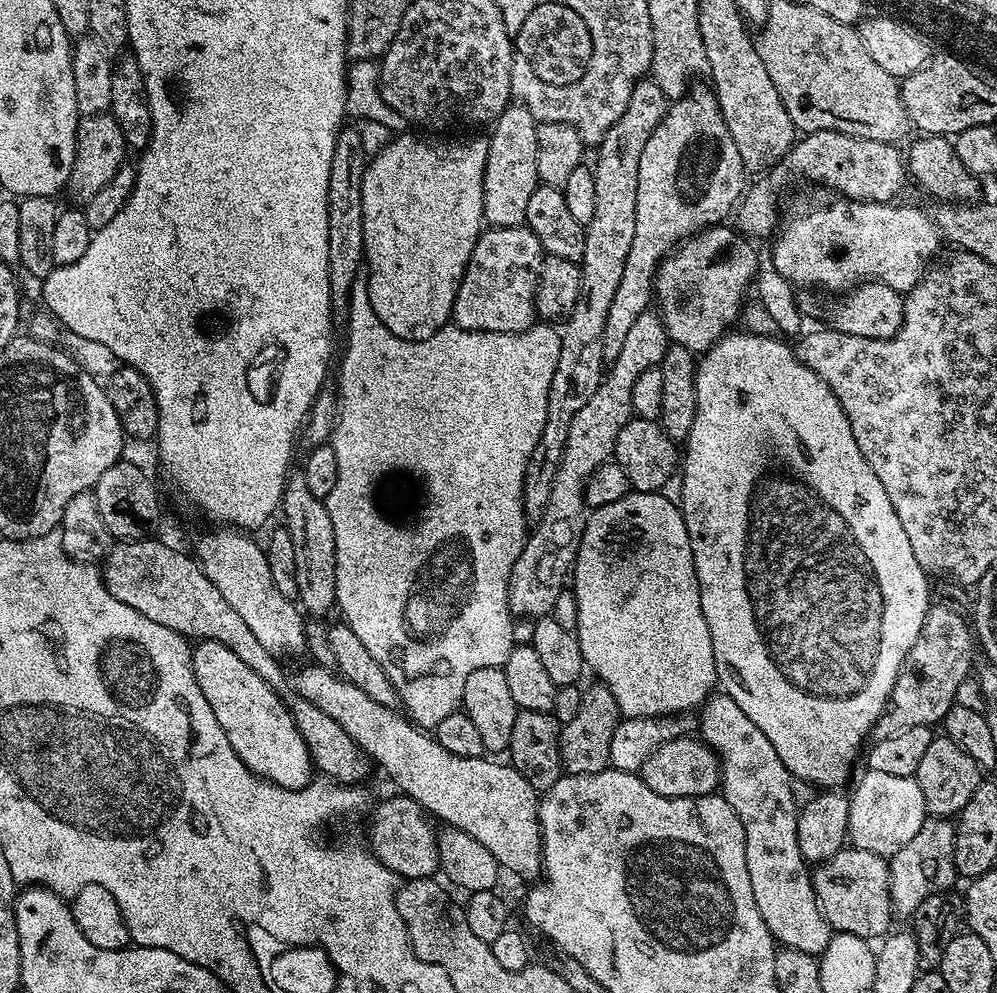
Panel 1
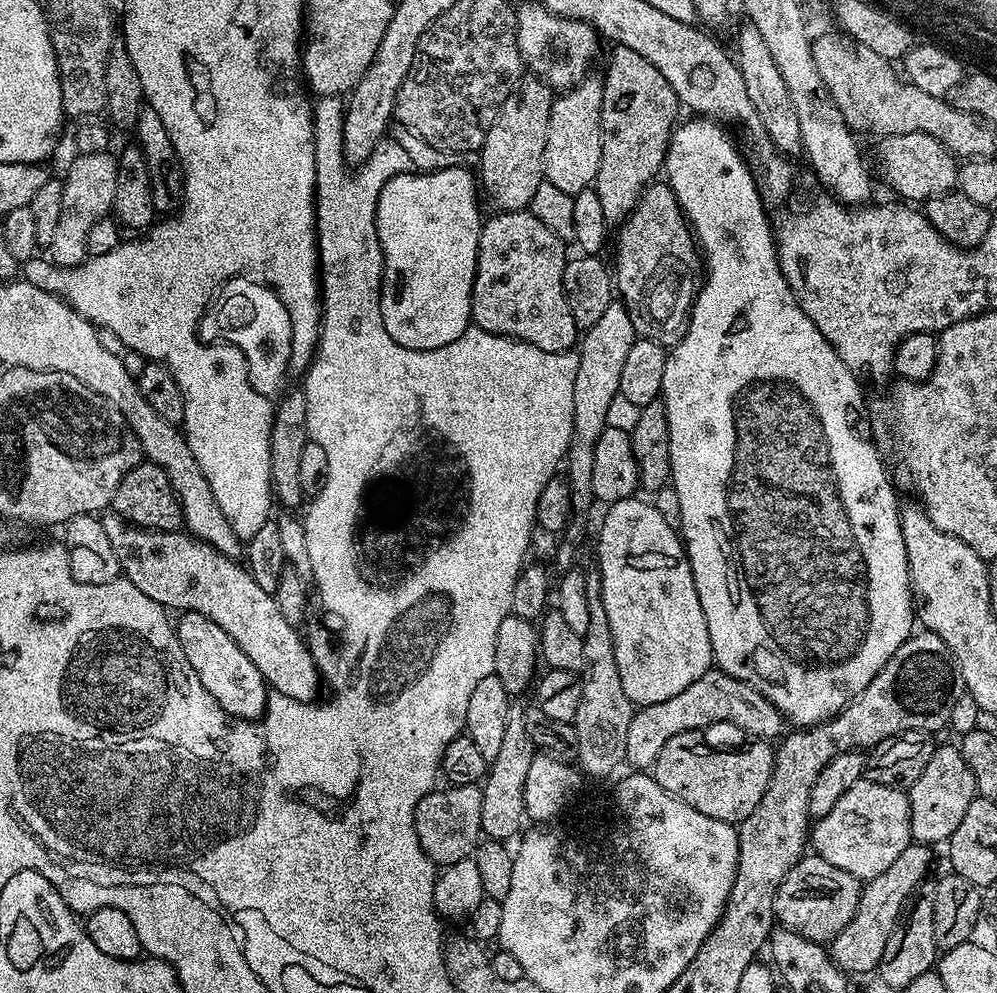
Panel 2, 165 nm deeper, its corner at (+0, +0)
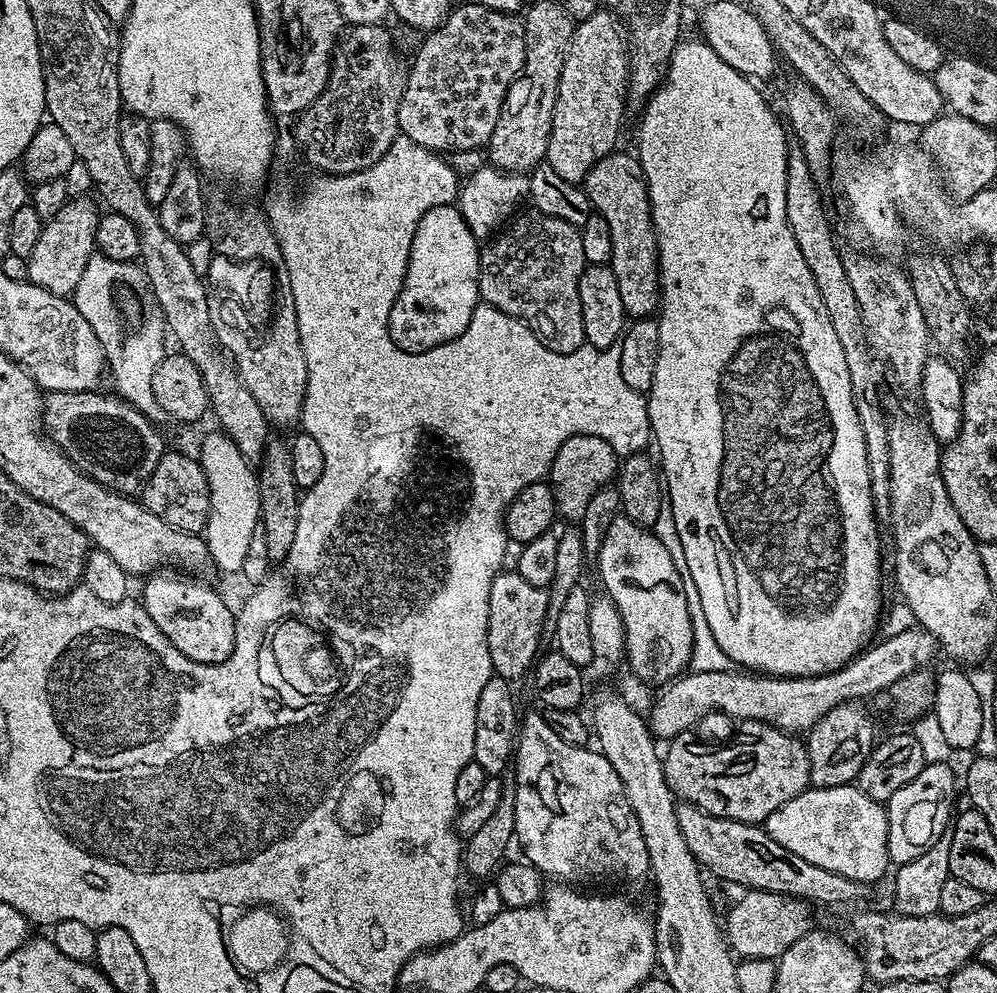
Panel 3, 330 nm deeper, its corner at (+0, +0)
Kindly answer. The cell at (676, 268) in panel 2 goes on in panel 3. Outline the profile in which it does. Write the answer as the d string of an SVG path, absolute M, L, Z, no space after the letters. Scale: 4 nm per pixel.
M613 150L588 171L582 187L593 209L606 218L610 226L610 239L614 246L610 265L614 278L618 278L618 290L625 313L632 318L648 318L657 311L660 303L660 266L656 251L656 231L652 225L652 211L648 205L648 183L639 159L635 155Z

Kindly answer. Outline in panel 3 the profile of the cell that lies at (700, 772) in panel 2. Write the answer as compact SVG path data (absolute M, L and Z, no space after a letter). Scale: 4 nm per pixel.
M762 720L739 721L740 733L725 744L691 744L687 735L675 736L663 753L666 782L681 801L698 806L711 816L759 825L782 802L790 802L810 784L810 758L807 743L799 735L784 732Z

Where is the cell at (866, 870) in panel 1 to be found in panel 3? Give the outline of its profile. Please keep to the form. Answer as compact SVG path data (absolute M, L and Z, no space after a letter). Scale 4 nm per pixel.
M748 890L743 895L729 910L728 921L725 919L722 924L728 947L737 957L775 961L813 927L811 907L805 901L777 892Z

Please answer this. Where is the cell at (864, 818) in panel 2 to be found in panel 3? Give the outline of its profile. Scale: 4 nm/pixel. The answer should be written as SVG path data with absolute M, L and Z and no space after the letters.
M855 783L834 786L833 788L807 787L799 792L790 802L782 802L774 814L762 821L765 832L778 842L778 846L786 846L798 858L806 858L806 862L814 866L822 866L822 870L834 870L834 874L842 874L846 878L856 880L859 884L871 886L890 872L890 861L886 850L886 834L888 833L888 809L881 801L867 796Z

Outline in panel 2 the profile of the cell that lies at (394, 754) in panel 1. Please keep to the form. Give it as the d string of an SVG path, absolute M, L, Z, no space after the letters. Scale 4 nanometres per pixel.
M115 514L105 515L102 521L106 538L110 540L110 546L120 563L123 579L134 582L134 586L138 586L142 594L154 598L154 602L158 602L166 610L177 608L177 613L180 614L197 612L210 618L210 622L218 622L218 626L222 626L222 630L226 630L226 634L230 634L230 638L238 642L242 654L246 654L246 658L250 658L250 662L258 666L265 684L272 692L281 692L286 694L286 698L305 702L317 699L316 691L322 688L322 677L316 669L313 653L308 653L294 625L286 622L282 614L278 614L275 596L266 594L266 590L262 590L262 586L254 582L247 567L241 563L236 564L238 562L233 557L224 556L184 530L158 532L155 528L137 528Z

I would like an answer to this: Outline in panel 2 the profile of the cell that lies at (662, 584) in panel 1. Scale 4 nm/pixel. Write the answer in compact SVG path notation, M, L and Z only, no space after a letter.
M641 498L619 500L607 505L604 521L600 524L600 533L596 536L596 556L600 559L598 571L602 582L602 606L606 606L606 619L610 622L610 638L614 646L614 662L618 662L618 678L622 678L622 690L626 690L626 698L630 698L633 706L645 708L654 706L654 702L666 702L666 698L674 698L674 694L682 694L690 682L698 682L702 674L713 667L712 647L710 646L710 630L706 626L706 614L702 614L702 602L698 602L698 590L694 586L692 563L688 560L688 551L684 549L683 539L677 531L658 514L655 503L648 504Z

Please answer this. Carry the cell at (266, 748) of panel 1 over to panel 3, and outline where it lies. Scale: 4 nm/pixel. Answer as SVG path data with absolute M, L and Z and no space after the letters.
M160 570L149 575L143 581L145 584L142 603L146 612L150 614L150 618L154 618L154 624L158 626L158 630L162 630L162 634L166 634L166 638L170 638L170 642L178 646L182 654L186 654L186 658L203 664L221 664L223 660L230 658L234 650L236 617L233 609L228 609L227 602L210 585L203 584L192 576L195 575L181 574L176 570Z

